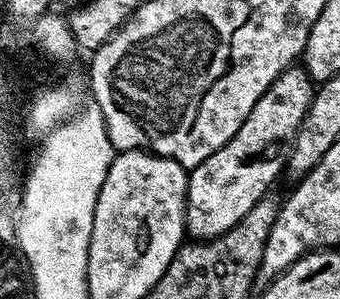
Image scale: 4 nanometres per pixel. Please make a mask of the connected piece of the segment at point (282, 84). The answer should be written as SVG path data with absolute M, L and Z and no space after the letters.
M292 65L286 67L283 72L269 85L269 89L249 109L249 117L233 133L233 137L217 153L205 157L201 165L190 168L187 176L187 222L185 231L192 240L202 241L205 239L216 239L218 235L223 235L233 225L237 225L268 194L267 191L275 183L275 178L284 174L287 166L287 156L291 153L291 147L295 143L295 134L305 117L305 113L311 104L311 98L315 95L313 81L303 70L302 66Z

